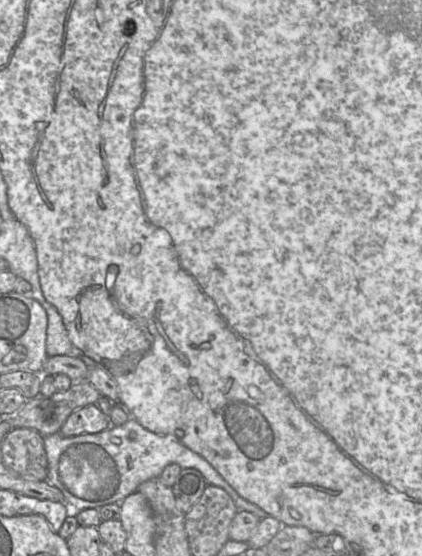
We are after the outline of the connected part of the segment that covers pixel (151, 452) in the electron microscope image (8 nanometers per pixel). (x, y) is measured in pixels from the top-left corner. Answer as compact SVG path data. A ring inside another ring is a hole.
M130 414L129 419L123 425L113 426L110 424L109 428L99 433L65 437L58 432L44 436L44 447L48 461L47 481L60 489L64 495L64 503L71 503L79 510L100 508L111 503L120 505L124 498L137 491L141 483L151 478L160 477L167 465L175 463L182 469L193 468L198 470L208 484L224 489L230 495L239 511L251 512L260 520L269 516L260 507L242 498L208 461L183 445L175 436L165 436L151 432L136 419L132 418Z

